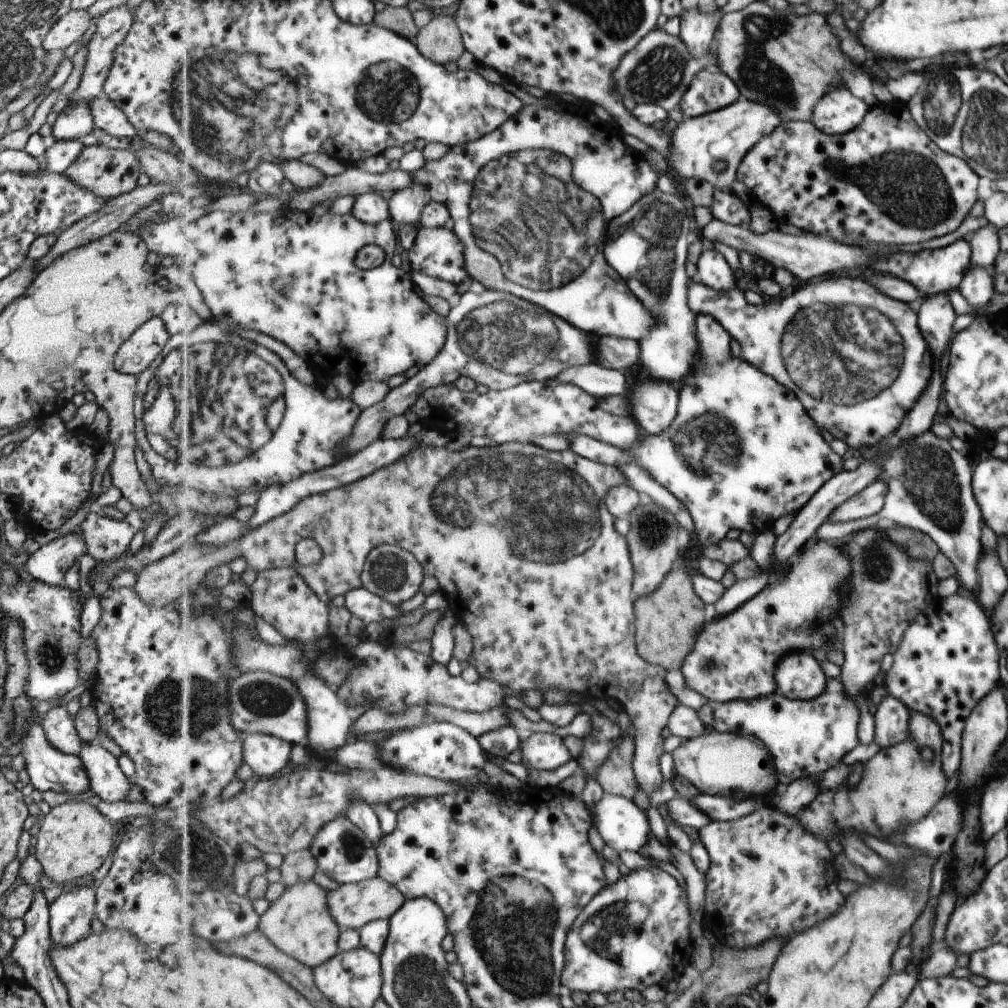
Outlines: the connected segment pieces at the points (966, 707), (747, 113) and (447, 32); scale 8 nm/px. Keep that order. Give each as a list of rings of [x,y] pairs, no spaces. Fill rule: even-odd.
[[[956,592],[946,597],[935,597],[921,612],[918,612],[903,631],[899,644],[892,654],[891,668],[883,676],[883,685],[888,694],[902,702],[909,711],[932,718],[941,729],[943,750],[941,768],[947,778],[959,768],[959,746],[964,723],[985,695],[997,686],[997,645],[994,641],[989,618],[973,598],[965,598]]]
[[[740,99],[731,106],[720,111],[713,111],[698,117],[686,117],[671,133],[672,149],[668,164],[683,178],[701,179],[713,184],[716,189],[731,189],[738,178],[740,164],[749,151],[760,143],[760,140],[772,134],[782,123],[782,116],[771,107],[747,99]],[[723,160],[726,169],[722,173],[715,172],[715,162]]]
[[[438,12],[425,28],[420,28],[415,43],[429,60],[440,65],[457,63],[467,51],[454,15],[442,15]]]

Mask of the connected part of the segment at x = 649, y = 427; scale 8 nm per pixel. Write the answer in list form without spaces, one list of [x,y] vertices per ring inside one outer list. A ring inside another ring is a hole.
[[[649,375],[635,382],[627,400],[632,404],[632,417],[644,434],[657,435],[669,428],[678,413],[680,388]]]

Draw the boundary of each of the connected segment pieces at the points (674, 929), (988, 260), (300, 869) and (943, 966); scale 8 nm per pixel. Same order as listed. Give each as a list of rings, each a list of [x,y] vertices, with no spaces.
[[[659,865],[638,868],[610,879],[581,911],[569,931],[563,986],[590,995],[594,992],[609,994],[615,990],[629,992],[629,988],[643,992],[653,985],[673,984],[680,972],[692,965],[697,952],[697,940],[691,936],[691,918],[688,898],[677,877]]]
[[[987,223],[972,232],[970,246],[970,264],[990,270],[994,264],[998,248],[996,228]]]
[[[310,849],[300,850],[285,856],[281,872],[281,882],[290,887],[299,881],[312,879],[317,872],[318,860]]]
[[[937,939],[930,946],[930,955],[920,964],[918,968],[918,978],[934,979],[951,974],[955,966],[957,954],[949,947],[943,939]]]

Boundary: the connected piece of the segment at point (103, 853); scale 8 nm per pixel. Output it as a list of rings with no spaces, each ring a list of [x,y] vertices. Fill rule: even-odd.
[[[64,802],[51,807],[45,816],[40,816],[33,831],[34,857],[42,868],[42,874],[51,883],[69,888],[73,880],[91,876],[113,848],[114,828],[94,806],[85,802]]]

